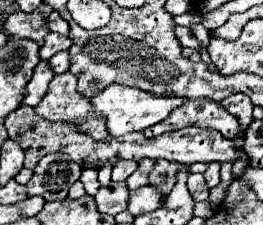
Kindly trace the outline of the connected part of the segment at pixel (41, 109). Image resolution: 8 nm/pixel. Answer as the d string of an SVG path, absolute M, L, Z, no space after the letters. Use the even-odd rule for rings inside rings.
M65 72L61 76L55 76L49 84L47 94L43 100L35 106L35 112L49 120L49 122L65 122L65 124L77 124L77 128L95 138L103 140L107 138L105 122L91 116L89 100L79 94L75 76L71 72Z

